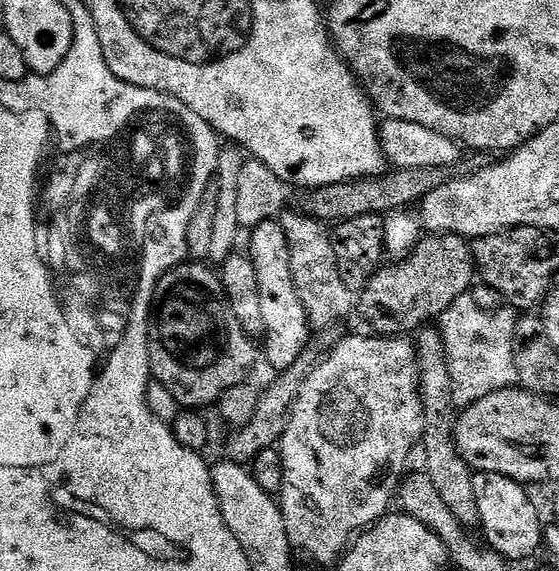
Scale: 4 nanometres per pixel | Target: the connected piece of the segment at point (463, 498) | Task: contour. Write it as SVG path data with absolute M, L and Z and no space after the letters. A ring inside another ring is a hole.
M429 324L416 331L417 363L421 377L421 403L425 413L425 427L419 446L425 449L424 473L428 474L431 484L444 500L451 513L467 529L476 531L481 525L479 520L479 504L475 504L474 471L461 458L457 450L453 427L455 425L455 407L451 392L451 368L447 368L447 348L443 344L443 336L436 325Z

